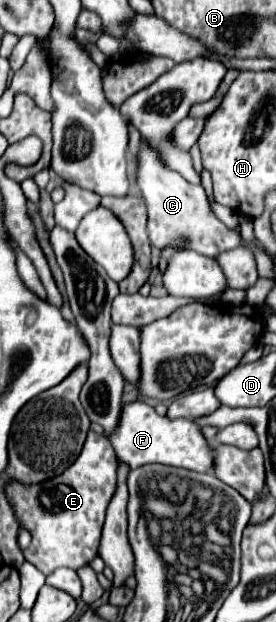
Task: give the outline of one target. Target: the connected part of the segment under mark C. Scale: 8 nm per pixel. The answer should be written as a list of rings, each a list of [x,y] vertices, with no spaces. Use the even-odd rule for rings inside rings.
[[[141,141],[141,149],[137,155],[135,183],[147,205],[147,231],[151,243],[157,249],[169,243],[177,243],[181,239],[189,241],[189,249],[207,257],[217,257],[227,249],[241,247],[241,235],[233,229],[227,229],[219,219],[215,219],[209,209],[205,209],[205,189],[201,185],[185,181],[173,169],[167,169],[167,165],[159,161],[159,153],[155,153],[155,149],[147,145],[147,141]]]

